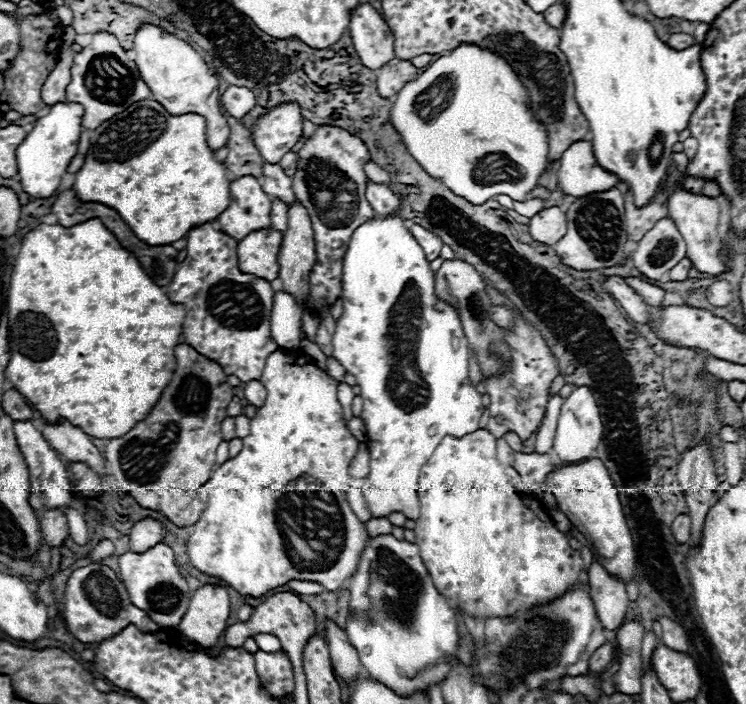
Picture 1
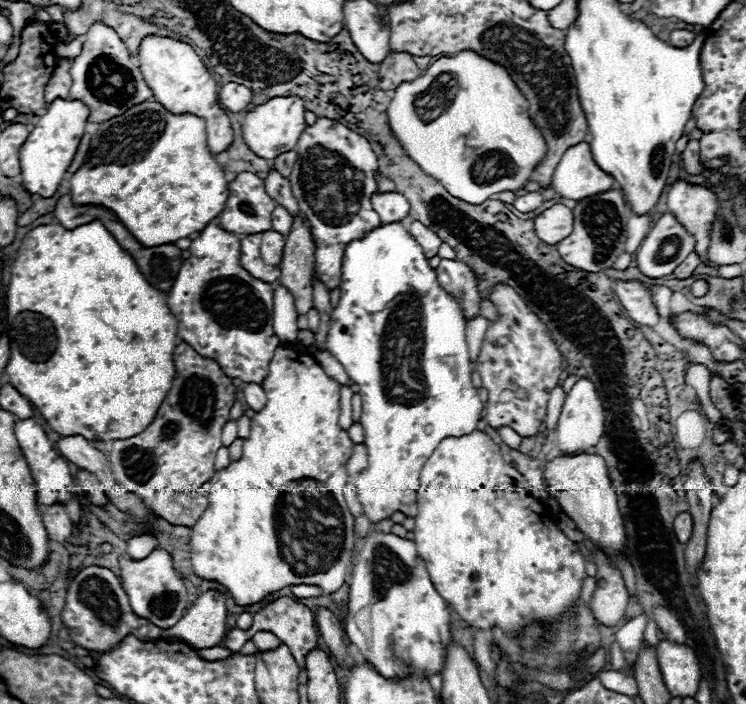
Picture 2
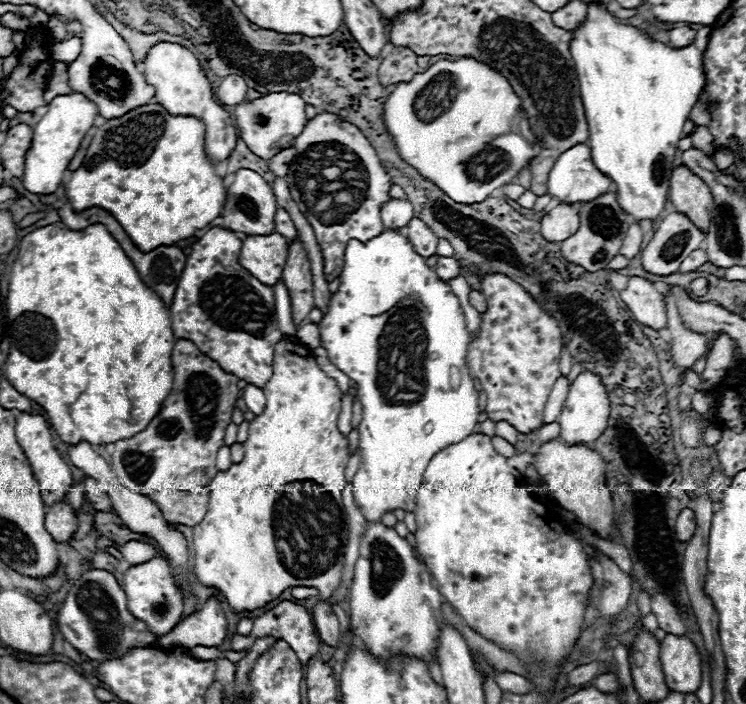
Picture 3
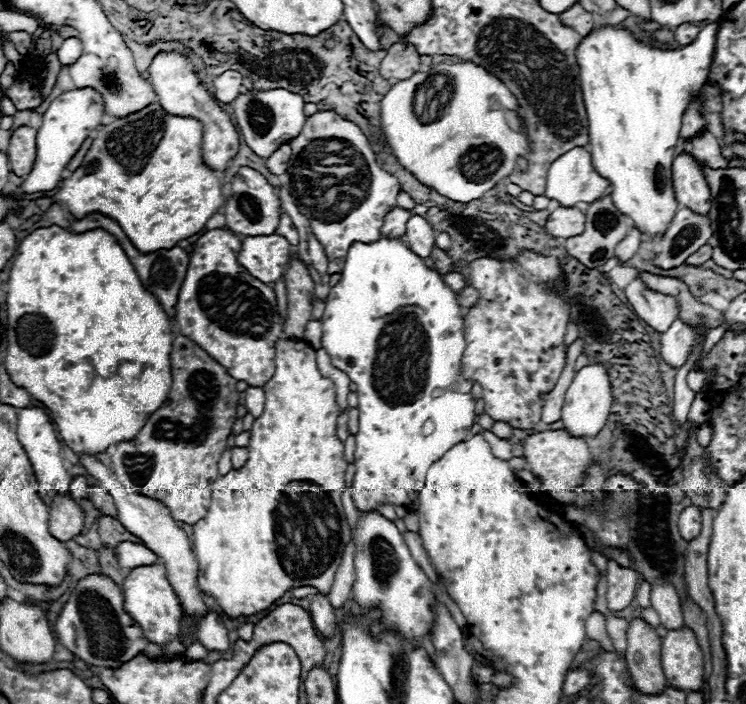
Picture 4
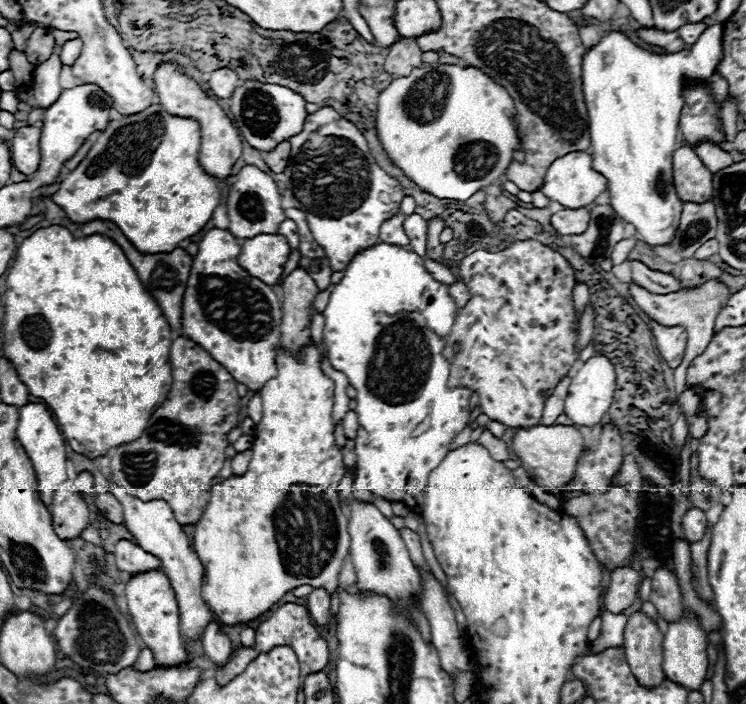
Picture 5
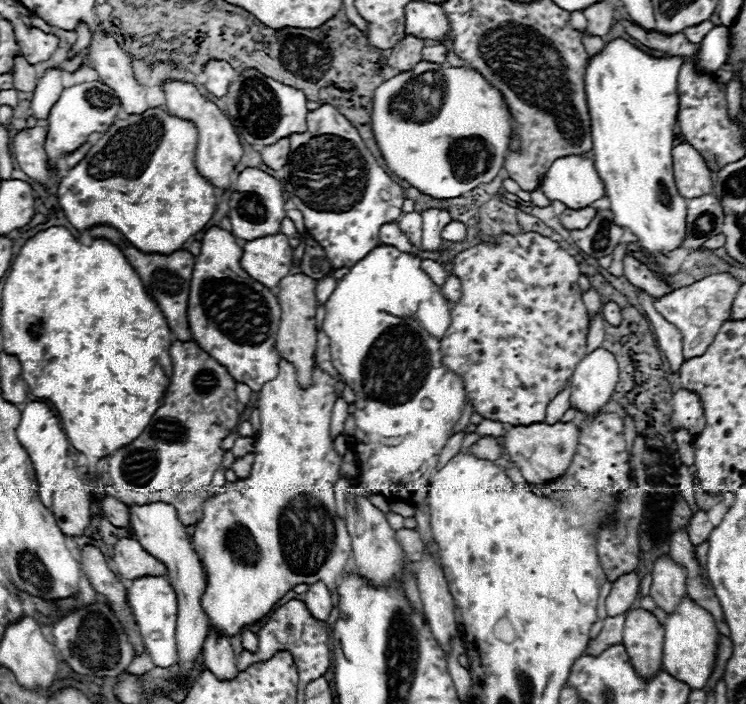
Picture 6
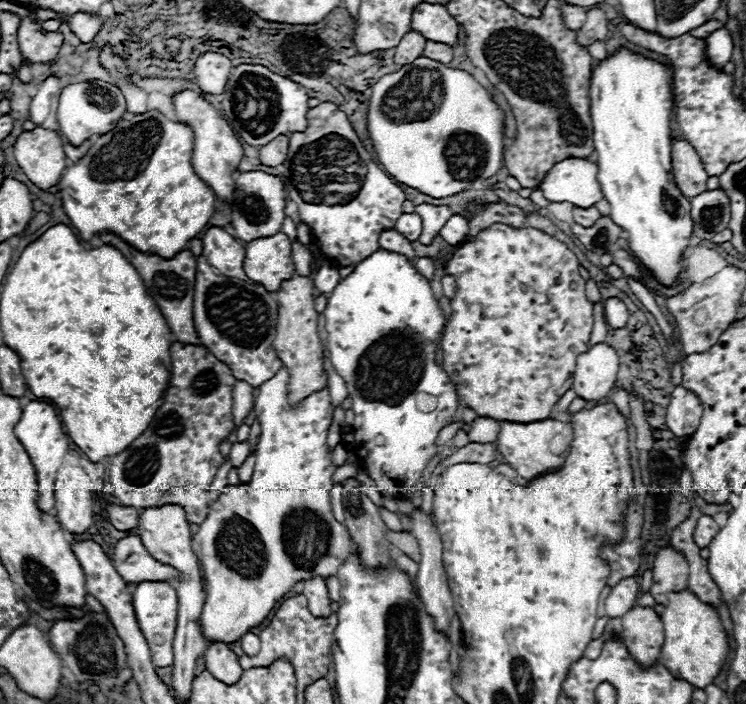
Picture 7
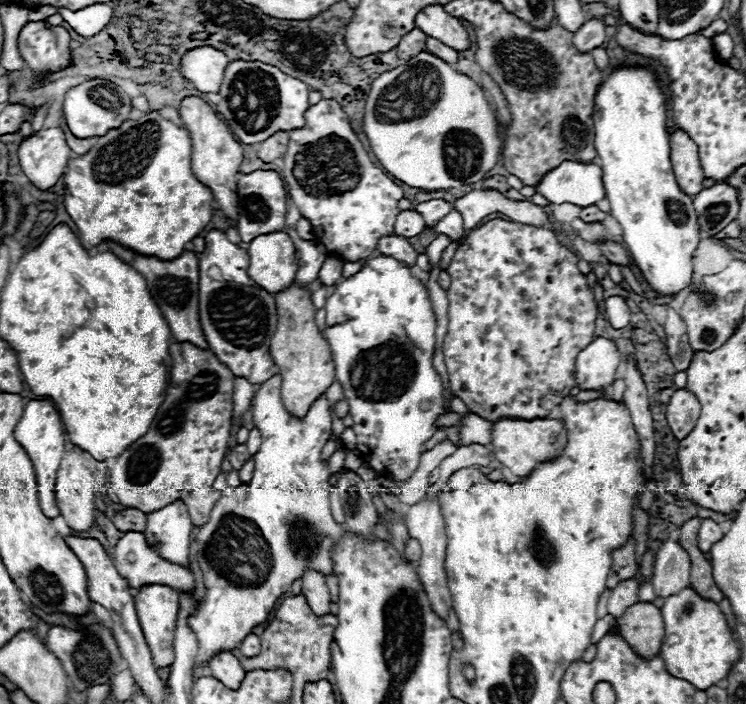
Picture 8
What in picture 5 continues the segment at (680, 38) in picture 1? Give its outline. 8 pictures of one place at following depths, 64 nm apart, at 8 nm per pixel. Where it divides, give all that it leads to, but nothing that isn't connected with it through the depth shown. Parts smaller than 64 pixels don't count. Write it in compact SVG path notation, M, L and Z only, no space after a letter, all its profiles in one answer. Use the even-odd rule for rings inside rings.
M698 22L698 24L686 24L686 26L678 28L678 34L680 34L680 38L682 38L686 44L692 46L692 44L700 38L700 34L702 34L706 28L708 28L708 24L704 24L704 22Z

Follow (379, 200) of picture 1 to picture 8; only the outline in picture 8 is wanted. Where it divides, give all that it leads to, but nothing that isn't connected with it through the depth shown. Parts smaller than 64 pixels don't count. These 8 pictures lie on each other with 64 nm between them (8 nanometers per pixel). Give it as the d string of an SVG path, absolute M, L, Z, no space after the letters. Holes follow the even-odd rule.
M396 234L384 236L378 242L378 250L384 256L392 256L392 258L404 262L408 268L416 266L416 250L406 242L404 236L396 236Z

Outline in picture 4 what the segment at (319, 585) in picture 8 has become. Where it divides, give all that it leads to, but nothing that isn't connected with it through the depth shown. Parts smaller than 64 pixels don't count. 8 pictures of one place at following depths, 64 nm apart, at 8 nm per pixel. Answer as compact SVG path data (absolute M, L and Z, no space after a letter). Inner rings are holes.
M314 594L310 596L310 616L314 626L324 634L324 636L332 636L334 628L336 628L336 616L334 616L334 608L328 602L326 594Z

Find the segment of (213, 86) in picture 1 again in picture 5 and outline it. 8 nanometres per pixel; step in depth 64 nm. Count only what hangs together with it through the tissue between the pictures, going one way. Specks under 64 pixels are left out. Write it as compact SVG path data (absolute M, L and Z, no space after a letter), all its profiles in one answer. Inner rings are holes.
M162 64L156 70L154 76L156 82L156 92L160 96L160 104L168 114L182 116L182 118L192 118L200 124L200 152L198 152L198 162L204 168L206 174L214 178L228 178L234 162L242 154L242 140L238 130L232 126L230 118L224 114L224 110L218 106L216 100L206 96L202 88L188 76L184 76L174 64Z

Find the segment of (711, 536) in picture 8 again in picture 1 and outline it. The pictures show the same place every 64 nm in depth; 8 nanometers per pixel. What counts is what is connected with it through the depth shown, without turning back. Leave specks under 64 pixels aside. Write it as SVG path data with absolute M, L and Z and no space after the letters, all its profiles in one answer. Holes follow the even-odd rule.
M680 514L680 516L674 518L672 534L680 544L688 542L688 538L690 538L690 516L688 514Z

